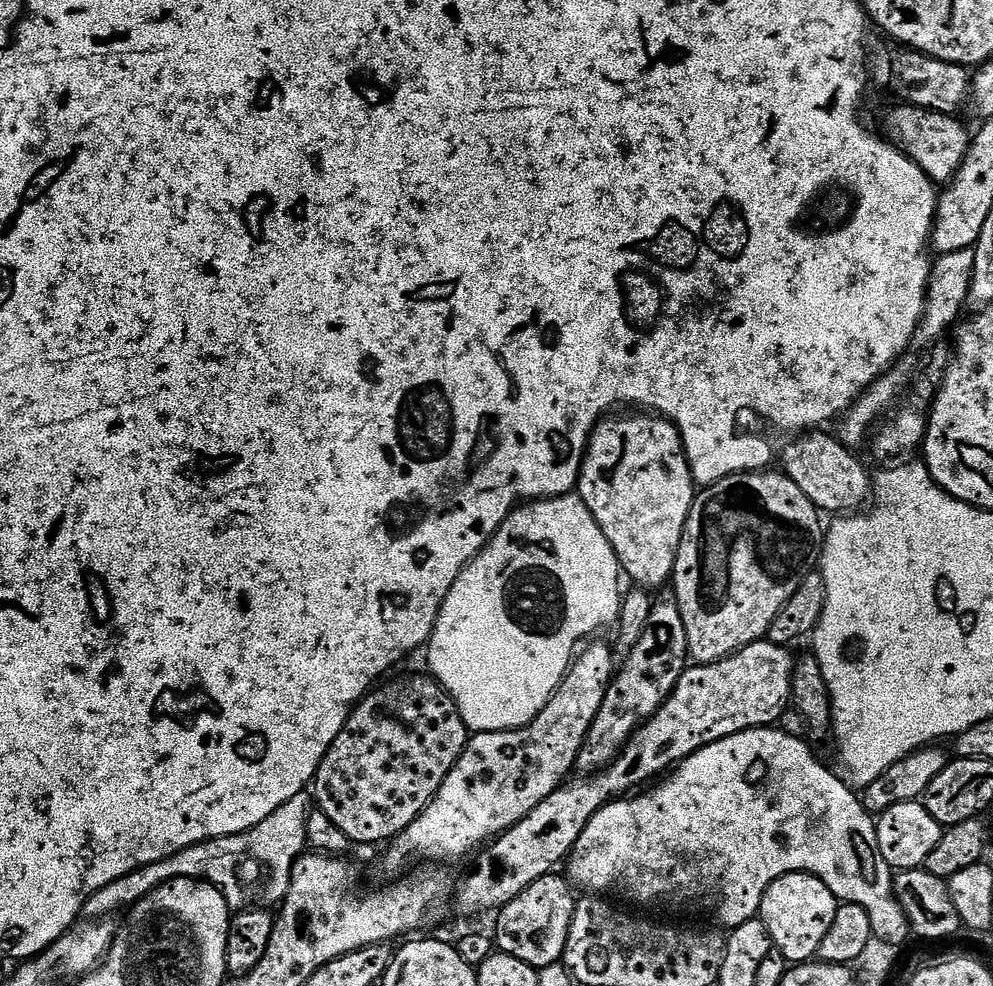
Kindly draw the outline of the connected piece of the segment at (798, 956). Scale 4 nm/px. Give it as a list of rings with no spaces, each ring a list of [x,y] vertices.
[[[791,872],[768,887],[758,916],[764,921],[775,951],[795,966],[811,961],[819,953],[822,938],[826,938],[830,926],[834,926],[837,907],[836,895],[818,877],[808,872]]]

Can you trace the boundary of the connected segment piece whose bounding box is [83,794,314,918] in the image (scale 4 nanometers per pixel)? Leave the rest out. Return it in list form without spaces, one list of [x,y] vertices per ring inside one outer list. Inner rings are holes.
[[[307,795],[295,796],[290,802],[278,806],[270,818],[266,818],[256,827],[238,835],[228,835],[225,840],[207,840],[204,844],[195,844],[162,862],[154,862],[145,868],[134,870],[118,882],[110,882],[102,890],[98,890],[84,904],[83,915],[88,918],[104,918],[115,908],[131,906],[144,896],[150,895],[158,886],[171,880],[195,880],[203,877],[204,856],[222,856],[224,864],[220,877],[213,879],[213,884],[219,888],[227,900],[229,909],[243,910],[251,905],[256,892],[255,900],[265,907],[273,907],[283,903],[289,892],[290,882],[295,861],[305,853],[308,835],[306,822],[309,814],[314,810],[311,799]]]

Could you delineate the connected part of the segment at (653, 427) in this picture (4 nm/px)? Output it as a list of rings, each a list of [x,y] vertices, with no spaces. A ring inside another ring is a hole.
[[[636,414],[640,416],[616,416],[605,418],[600,421],[592,430],[592,436],[588,439],[588,450],[584,453],[584,465],[580,467],[580,483],[578,485],[578,495],[583,500],[584,505],[590,510],[592,517],[598,522],[602,534],[610,542],[616,557],[620,559],[620,567],[623,575],[633,580],[633,585],[644,590],[660,590],[672,579],[672,571],[676,565],[676,555],[680,539],[686,526],[686,518],[692,509],[692,502],[696,499],[697,489],[694,487],[692,479],[692,467],[688,465],[688,454],[684,451],[684,439],[671,420],[665,420],[659,414]]]

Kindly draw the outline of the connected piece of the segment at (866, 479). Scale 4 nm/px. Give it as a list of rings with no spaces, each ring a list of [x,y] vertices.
[[[812,430],[801,435],[797,439],[800,441],[785,454],[782,471],[796,483],[802,494],[806,494],[806,498],[810,498],[810,502],[816,504],[821,513],[855,513],[869,503],[874,492],[873,477],[870,472],[868,476],[851,447],[845,446],[835,435],[827,436],[824,432],[827,431]]]

